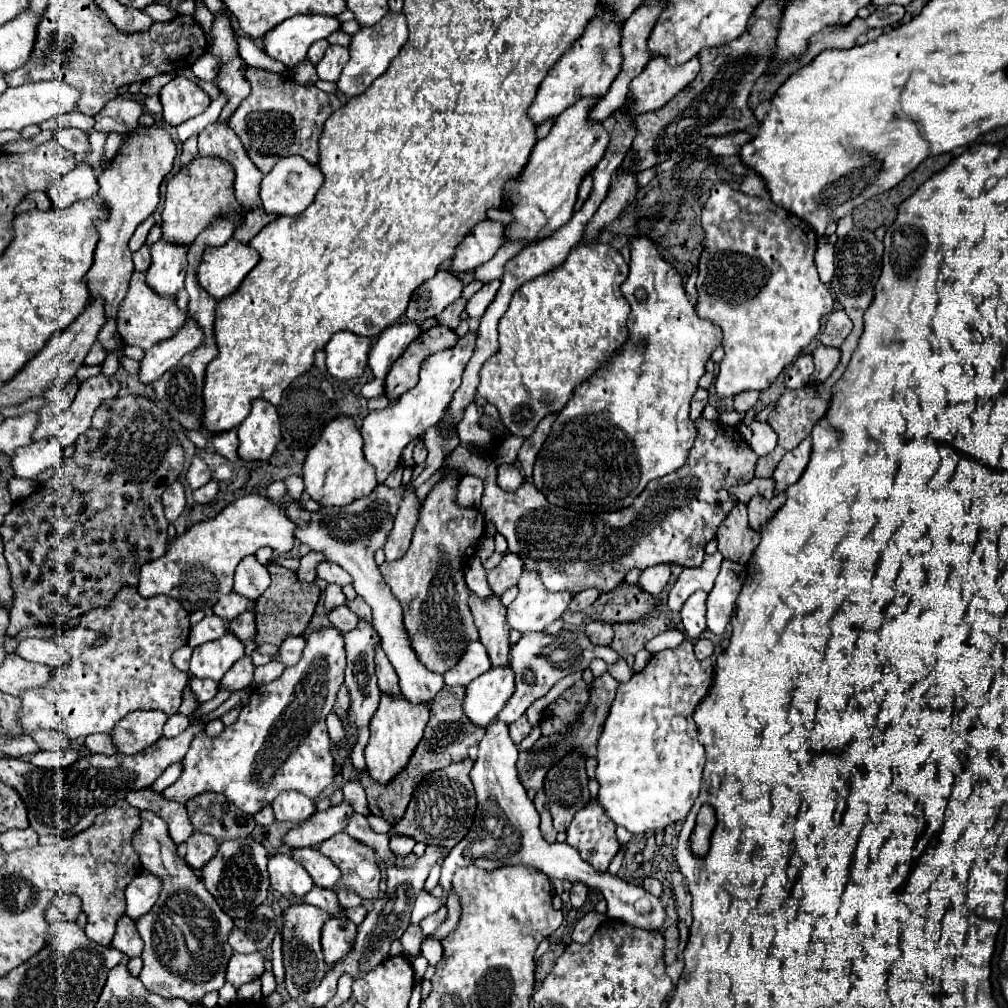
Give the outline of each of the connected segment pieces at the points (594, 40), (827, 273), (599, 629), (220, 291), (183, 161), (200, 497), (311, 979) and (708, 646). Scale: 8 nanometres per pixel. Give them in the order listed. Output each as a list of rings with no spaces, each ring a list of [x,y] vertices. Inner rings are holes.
[[[590,18],[584,34],[572,44],[572,48],[554,64],[544,82],[538,88],[536,100],[530,106],[528,114],[536,124],[542,124],[546,118],[562,114],[578,98],[598,96],[602,98],[618,72],[622,70],[622,52],[620,52],[622,26],[616,26],[612,18]]]
[[[818,238],[818,250],[814,254],[814,261],[818,266],[818,276],[822,282],[830,282],[834,276],[834,246],[828,238]]]
[[[588,622],[584,632],[590,638],[590,642],[598,644],[598,646],[610,646],[610,642],[614,638],[614,630],[606,622]]]
[[[230,238],[224,246],[204,250],[202,264],[198,266],[198,282],[212,298],[226,298],[242,284],[258,260],[260,254],[254,248]]]
[[[192,136],[190,140],[186,140],[182,144],[182,154],[176,158],[176,168],[172,174],[176,174],[182,166],[186,166],[194,156],[198,156],[198,148],[196,148],[196,136]]]
[[[210,480],[206,486],[202,486],[200,490],[194,490],[192,496],[198,504],[210,504],[216,500],[216,494],[218,494],[218,482],[216,480]]]
[[[306,902],[292,904],[290,908],[282,910],[282,954],[284,954],[284,970],[286,970],[286,992],[292,1000],[298,1000],[304,996],[304,990],[312,990],[316,982],[330,970],[330,966],[322,958],[322,946],[320,946],[320,932],[324,922],[328,920],[328,912],[310,906]]]
[[[698,638],[696,644],[694,644],[694,652],[696,652],[698,660],[710,658],[714,654],[714,644],[710,640],[706,640],[706,638]]]

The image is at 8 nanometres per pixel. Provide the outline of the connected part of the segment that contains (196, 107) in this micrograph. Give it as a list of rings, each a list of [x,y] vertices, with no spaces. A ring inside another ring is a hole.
[[[176,76],[162,86],[158,96],[164,106],[164,122],[170,126],[180,126],[188,118],[202,114],[210,104],[208,94],[184,76]]]

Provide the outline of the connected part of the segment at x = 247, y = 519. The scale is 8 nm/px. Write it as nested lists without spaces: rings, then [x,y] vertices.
[[[276,481],[266,489],[268,498],[262,494],[246,494],[226,506],[216,518],[194,524],[170,544],[164,558],[146,562],[140,568],[138,594],[142,598],[160,594],[176,598],[190,614],[196,610],[212,610],[220,596],[232,592],[234,570],[242,558],[254,556],[264,546],[278,552],[290,552],[294,548],[296,522],[284,514],[284,504],[278,504],[286,494],[284,481]]]

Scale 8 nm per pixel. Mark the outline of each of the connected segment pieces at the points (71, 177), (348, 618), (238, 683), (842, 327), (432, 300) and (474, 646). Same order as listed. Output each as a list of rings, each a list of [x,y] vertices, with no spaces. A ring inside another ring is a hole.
[[[78,164],[72,172],[64,174],[60,180],[54,182],[54,186],[48,190],[48,196],[54,204],[54,208],[68,208],[76,200],[92,198],[98,194],[98,182],[92,166]]]
[[[340,606],[340,608],[332,610],[328,614],[328,618],[330,618],[332,626],[336,626],[342,634],[346,634],[348,630],[354,630],[356,622],[358,622],[358,616],[352,610],[348,610],[348,606]]]
[[[244,654],[244,656],[226,672],[226,676],[222,678],[220,686],[222,686],[222,688],[230,688],[230,690],[234,690],[234,692],[236,692],[236,690],[242,690],[242,688],[250,686],[252,676],[254,676],[254,670],[256,670],[256,666],[254,666],[252,658]]]
[[[836,310],[836,312],[830,314],[830,318],[826,322],[826,328],[820,334],[820,340],[822,340],[824,346],[836,346],[838,348],[850,332],[852,332],[850,318],[846,316],[844,310]]]
[[[438,270],[438,274],[424,284],[420,284],[408,304],[406,318],[410,322],[422,322],[426,318],[436,318],[448,304],[460,298],[462,280],[446,270]]]
[[[468,642],[464,658],[460,658],[460,662],[444,674],[444,680],[448,686],[454,686],[454,684],[466,686],[468,682],[484,674],[488,668],[492,666],[490,666],[490,658],[484,646],[480,642]]]

